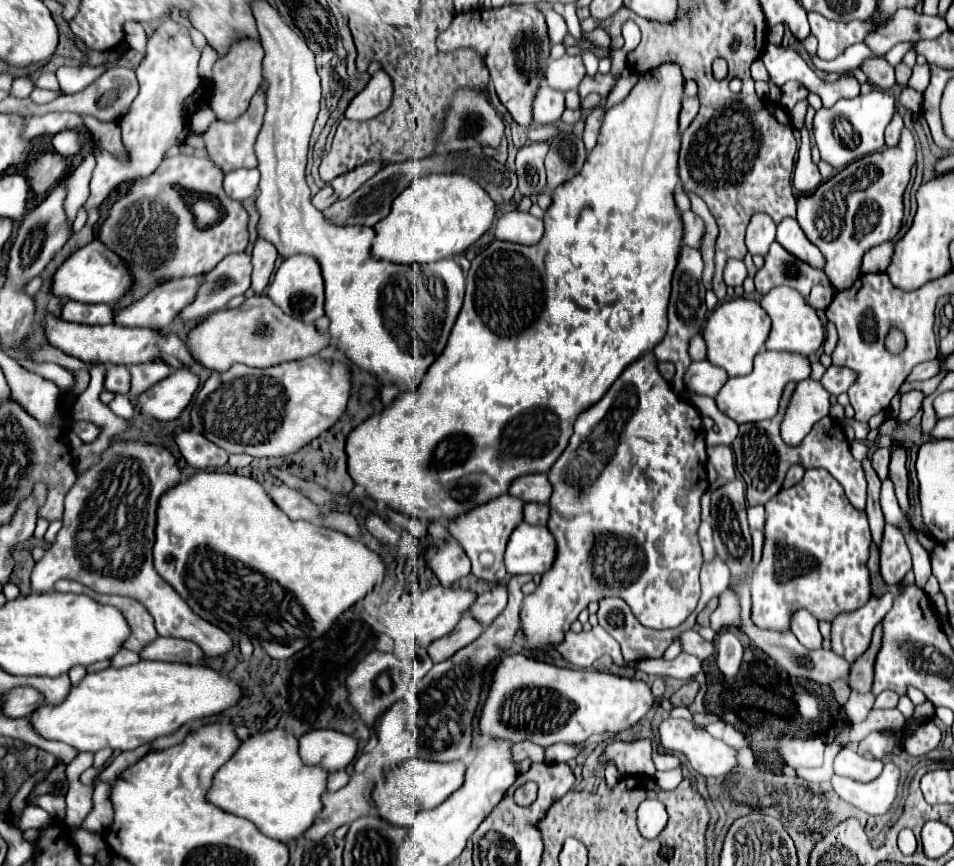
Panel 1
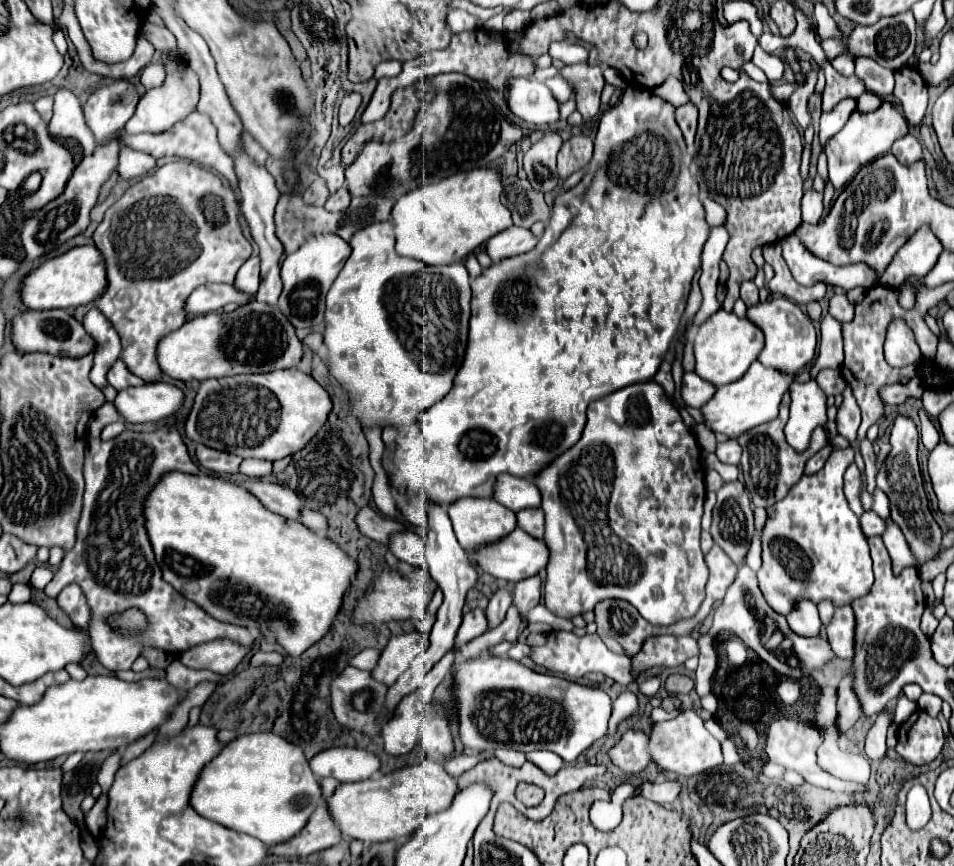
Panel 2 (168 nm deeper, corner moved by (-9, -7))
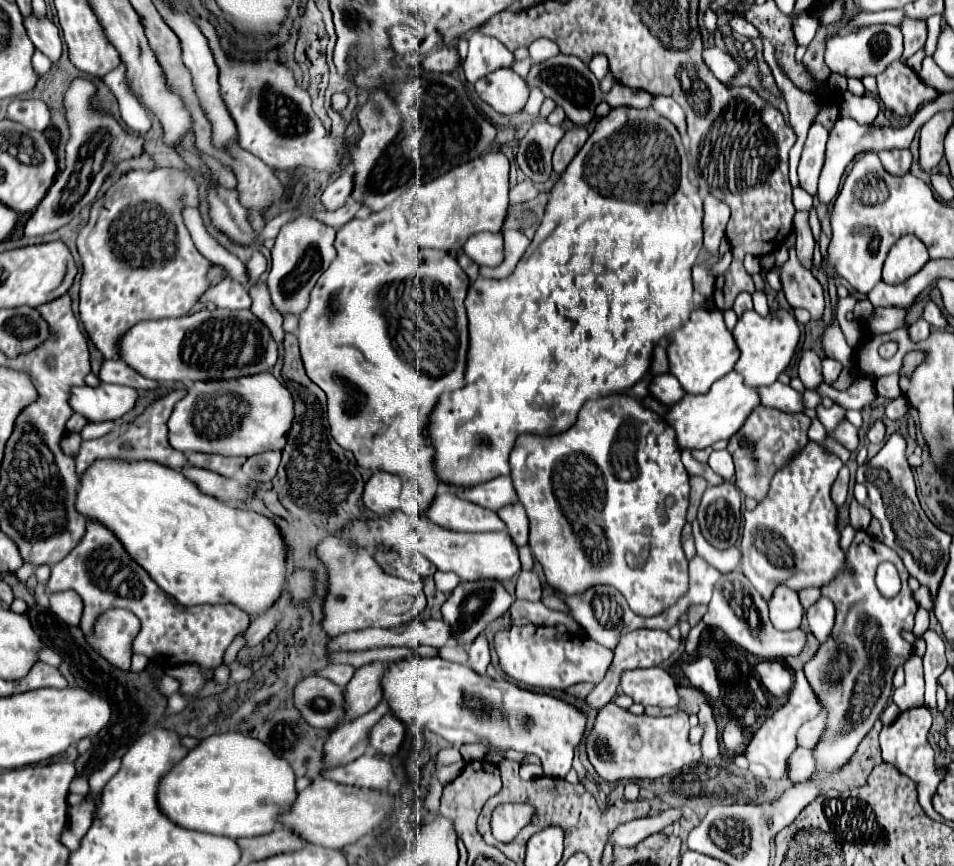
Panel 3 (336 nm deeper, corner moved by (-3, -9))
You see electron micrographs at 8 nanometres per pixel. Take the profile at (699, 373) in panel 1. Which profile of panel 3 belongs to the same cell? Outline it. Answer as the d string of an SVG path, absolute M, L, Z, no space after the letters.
M669 373L655 375L649 383L649 393L663 405L675 403L677 399L681 399L681 395L685 395L685 391L681 391L681 385L677 383L677 379L673 379L673 375L669 375Z

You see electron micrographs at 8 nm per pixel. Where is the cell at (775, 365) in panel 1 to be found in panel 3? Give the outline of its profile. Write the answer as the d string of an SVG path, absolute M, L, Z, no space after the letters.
M731 371L723 379L715 381L707 395L683 395L681 401L669 407L663 419L667 421L669 427L675 429L677 447L681 451L683 449L693 451L693 449L705 449L719 439L729 439L731 435L735 435L749 417L749 411L753 411L753 407L757 405L759 405L757 389L745 387L745 383L741 383L741 377L735 371Z

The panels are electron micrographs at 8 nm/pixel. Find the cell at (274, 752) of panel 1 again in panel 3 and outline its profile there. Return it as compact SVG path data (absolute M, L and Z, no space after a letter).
M219 733L201 739L161 777L157 805L183 829L239 839L273 831L277 815L289 809L295 795L295 775L285 759L243 733Z

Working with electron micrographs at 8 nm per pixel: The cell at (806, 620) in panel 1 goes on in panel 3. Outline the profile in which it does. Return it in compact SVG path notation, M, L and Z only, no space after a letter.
M781 585L775 587L767 605L769 605L769 619L775 629L779 629L779 631L799 629L805 611L793 589L781 587Z

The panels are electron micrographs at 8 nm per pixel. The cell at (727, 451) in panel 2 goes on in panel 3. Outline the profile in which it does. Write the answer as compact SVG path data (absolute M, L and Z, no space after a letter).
M713 451L709 457L709 467L725 481L729 481L733 477L733 461L727 451Z

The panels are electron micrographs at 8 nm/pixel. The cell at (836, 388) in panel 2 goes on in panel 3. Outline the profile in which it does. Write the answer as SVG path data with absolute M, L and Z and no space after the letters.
M813 349L801 351L801 357L797 361L797 373L799 373L799 379L803 381L805 389L815 389L815 387L819 387L819 383L823 383L821 359Z

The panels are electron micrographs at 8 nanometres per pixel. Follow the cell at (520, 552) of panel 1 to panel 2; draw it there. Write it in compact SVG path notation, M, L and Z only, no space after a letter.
M517 527L513 533L503 537L503 541L495 543L495 545L487 547L483 553L479 553L479 557L471 557L471 561L475 565L479 565L483 571L487 571L489 575L497 577L497 579L505 579L505 581L517 583L521 579L539 575L539 571L547 567L547 563L549 563L549 549L547 549L543 539L535 539L527 531Z

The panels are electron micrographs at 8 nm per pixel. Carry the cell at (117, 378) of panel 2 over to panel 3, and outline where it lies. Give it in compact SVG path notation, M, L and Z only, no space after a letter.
M115 359L103 363L99 379L105 383L117 383L117 385L127 385L135 389L155 389L159 385L157 381L137 375L131 367L125 367L121 361L115 361Z

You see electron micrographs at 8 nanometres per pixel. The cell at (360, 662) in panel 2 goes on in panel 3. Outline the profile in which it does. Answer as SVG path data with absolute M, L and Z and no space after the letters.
M327 665L325 669L317 671L315 675L331 679L335 685L345 687L345 683L349 683L349 679L353 677L353 673L355 673L355 669L351 665Z

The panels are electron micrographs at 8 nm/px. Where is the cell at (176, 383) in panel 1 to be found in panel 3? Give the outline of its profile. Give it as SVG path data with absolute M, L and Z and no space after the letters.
M101 383L99 387L73 387L69 407L87 421L113 421L133 409L137 391L123 385Z

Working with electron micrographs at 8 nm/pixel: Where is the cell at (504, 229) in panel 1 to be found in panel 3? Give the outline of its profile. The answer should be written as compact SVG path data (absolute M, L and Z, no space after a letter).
M477 233L463 245L463 253L471 257L477 265L491 265L501 263L503 239L499 233Z

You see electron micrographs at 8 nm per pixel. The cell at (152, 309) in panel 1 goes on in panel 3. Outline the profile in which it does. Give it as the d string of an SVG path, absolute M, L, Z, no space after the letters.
M227 277L219 285L209 289L201 297L201 303L213 303L221 309L249 309L251 297L249 297L249 291L241 283Z

